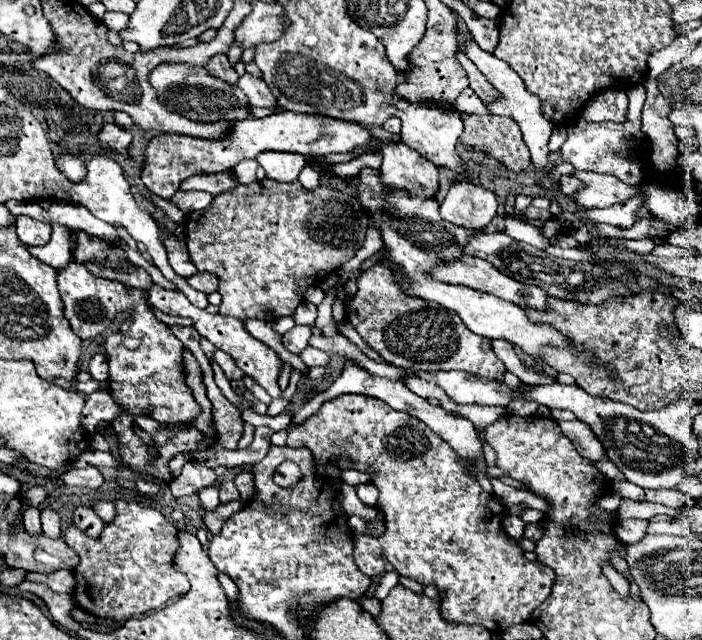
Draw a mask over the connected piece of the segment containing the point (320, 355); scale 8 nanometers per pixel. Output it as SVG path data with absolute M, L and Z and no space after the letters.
M310 346L300 354L300 358L302 358L302 362L306 362L308 368L314 368L314 366L324 366L326 368L330 364L330 356L326 352L310 348Z

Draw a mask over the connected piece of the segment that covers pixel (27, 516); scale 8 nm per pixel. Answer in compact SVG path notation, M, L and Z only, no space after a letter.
M28 508L24 512L24 530L28 534L42 534L42 524L40 524L40 510L38 508Z

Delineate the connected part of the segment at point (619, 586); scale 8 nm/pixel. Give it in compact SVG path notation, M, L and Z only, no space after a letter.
M604 564L604 566L602 566L602 570L618 594L620 594L622 598L628 598L630 587L629 582L608 564Z

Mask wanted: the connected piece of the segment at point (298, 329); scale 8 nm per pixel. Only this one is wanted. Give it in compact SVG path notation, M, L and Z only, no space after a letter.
M294 326L290 332L286 332L282 336L282 342L284 346L292 352L292 354L300 354L306 346L308 346L308 338L310 338L310 332L312 326Z

